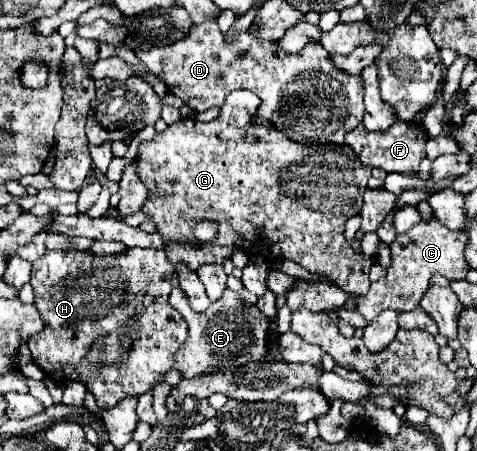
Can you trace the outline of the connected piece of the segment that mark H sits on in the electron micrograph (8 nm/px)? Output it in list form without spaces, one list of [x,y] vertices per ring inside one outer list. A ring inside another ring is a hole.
[[[130,248],[112,256],[96,256],[90,250],[48,252],[34,264],[30,278],[36,294],[34,306],[44,322],[44,328],[28,338],[34,362],[56,382],[84,382],[94,392],[100,408],[112,408],[126,396],[146,392],[156,384],[160,372],[174,368],[174,356],[188,338],[186,320],[168,304],[172,272],[174,268],[164,252],[152,248]],[[126,324],[138,332],[128,358],[114,366],[92,364],[88,352],[96,336],[108,332],[110,326]],[[88,330],[92,330],[92,338]]]

